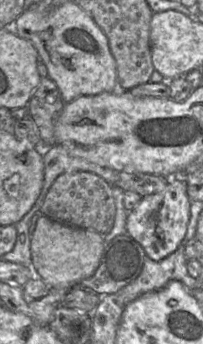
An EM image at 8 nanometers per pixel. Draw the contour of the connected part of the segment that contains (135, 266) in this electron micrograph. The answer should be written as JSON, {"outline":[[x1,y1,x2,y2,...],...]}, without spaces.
{"outline":[[121,234,105,243,95,273,73,288,84,288,106,296,118,292,140,274,145,251,131,236]]}

